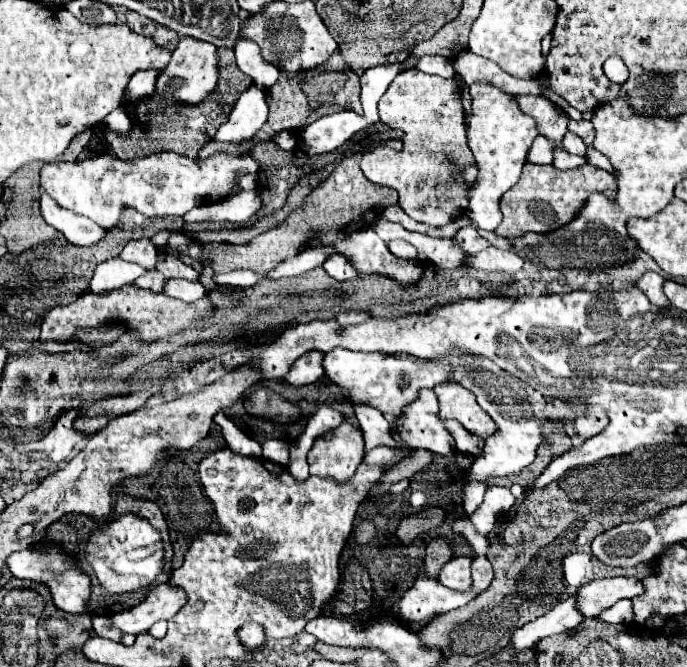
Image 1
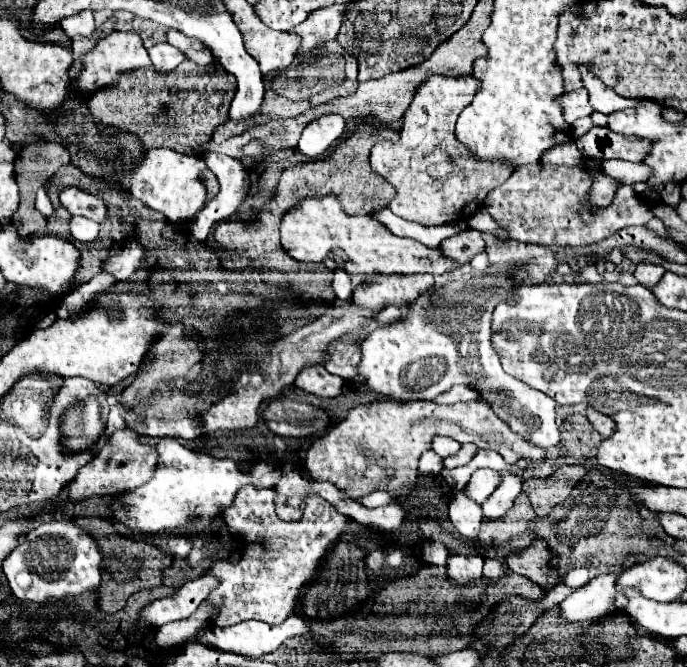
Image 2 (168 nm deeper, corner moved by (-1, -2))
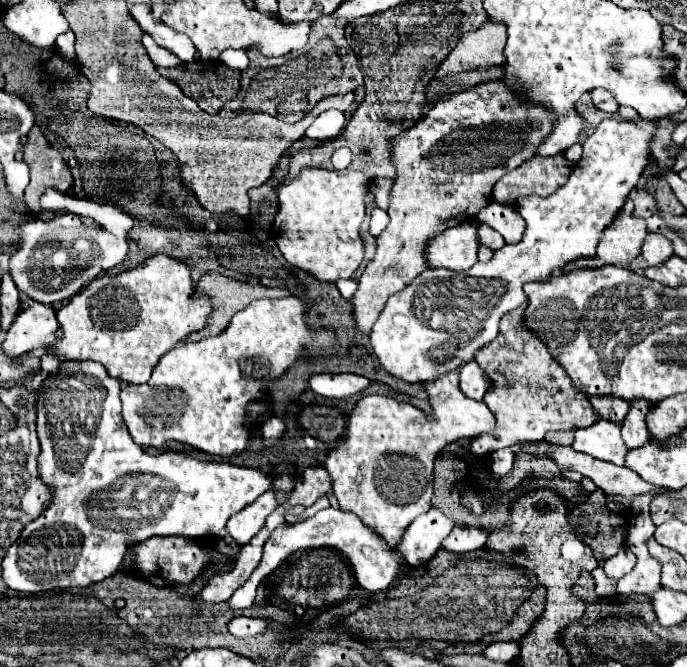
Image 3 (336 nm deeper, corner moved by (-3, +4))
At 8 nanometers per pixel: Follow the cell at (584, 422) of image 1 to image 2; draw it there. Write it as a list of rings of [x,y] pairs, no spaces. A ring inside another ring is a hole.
[[[592,407],[588,409],[588,419],[590,419],[592,425],[596,425],[596,431],[598,431],[602,437],[610,437],[612,431],[616,429],[616,423],[614,423],[608,415],[604,415],[604,413],[600,413],[600,411],[592,409]]]

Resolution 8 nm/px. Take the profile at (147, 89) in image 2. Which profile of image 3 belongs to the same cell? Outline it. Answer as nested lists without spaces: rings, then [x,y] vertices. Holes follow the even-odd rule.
[[[178,65],[178,67],[156,67],[156,71],[180,85],[180,89],[190,95],[200,109],[210,115],[216,115],[224,103],[232,101],[238,91],[242,89],[240,71],[222,69],[222,67],[200,67],[194,69],[192,65]]]

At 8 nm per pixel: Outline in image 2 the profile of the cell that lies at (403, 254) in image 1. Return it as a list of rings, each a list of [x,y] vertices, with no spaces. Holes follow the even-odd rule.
[[[324,195],[298,201],[288,209],[280,223],[280,243],[282,249],[296,261],[304,263],[322,263],[330,251],[344,251],[346,265],[342,267],[350,275],[364,275],[372,271],[388,275],[410,275],[410,273],[432,273],[436,265],[436,275],[450,273],[462,267],[456,259],[446,257],[438,247],[436,251],[414,241],[394,237],[386,227],[372,215],[348,215],[344,213],[338,197]]]

